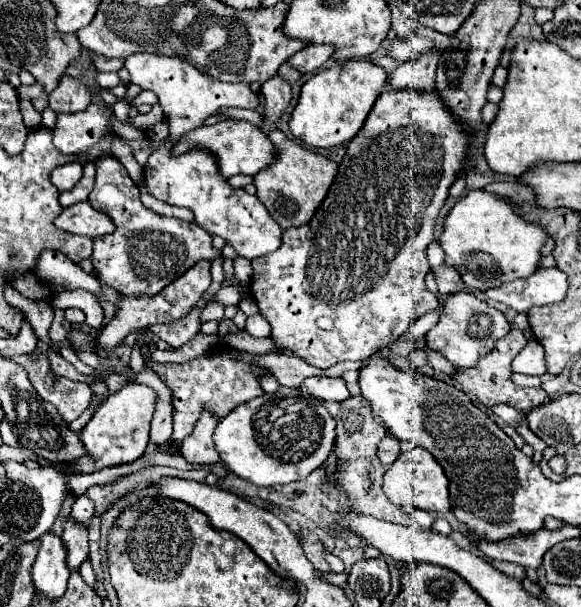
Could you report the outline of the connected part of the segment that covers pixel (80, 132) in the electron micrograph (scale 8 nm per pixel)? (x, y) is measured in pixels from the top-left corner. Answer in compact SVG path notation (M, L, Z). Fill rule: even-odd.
M88 105L88 109L70 115L58 115L54 133L54 145L70 153L86 153L102 137L110 137L110 119L112 111L108 107Z

